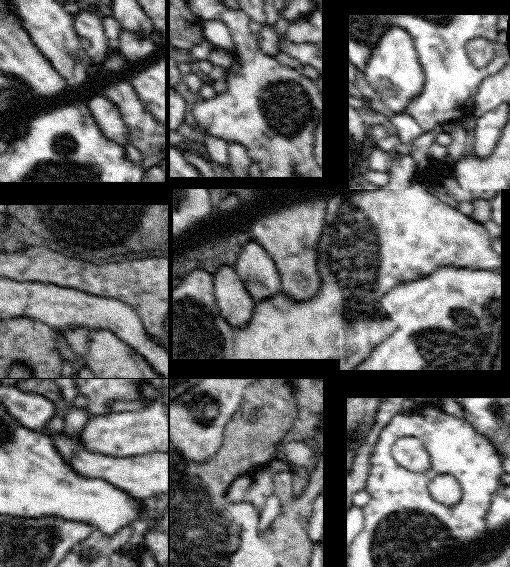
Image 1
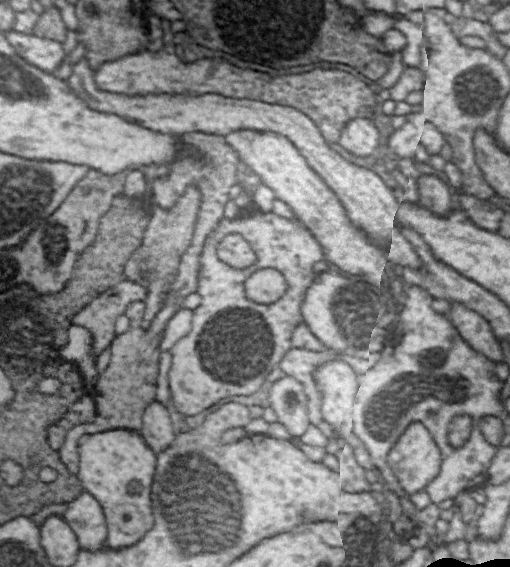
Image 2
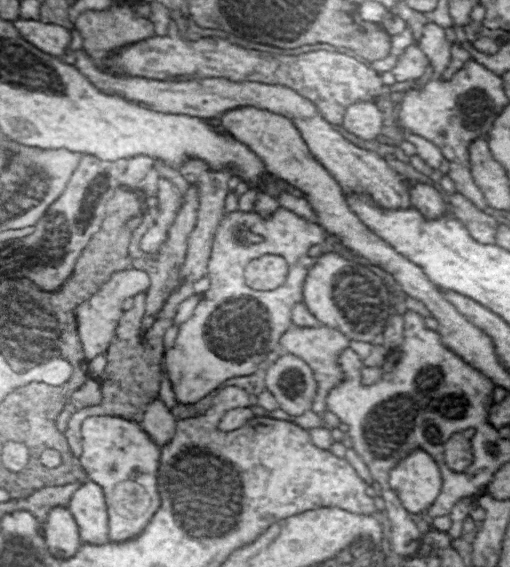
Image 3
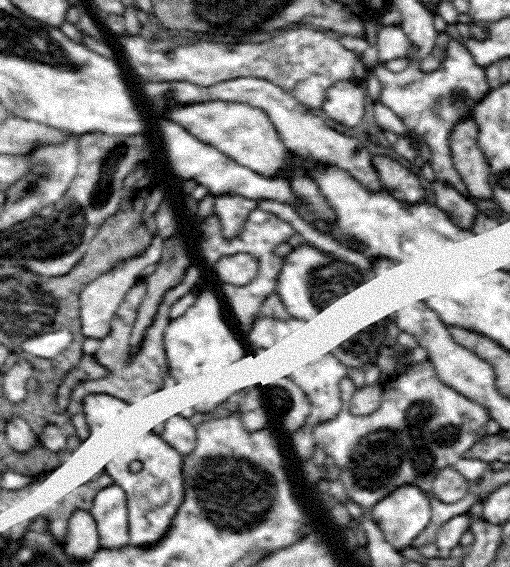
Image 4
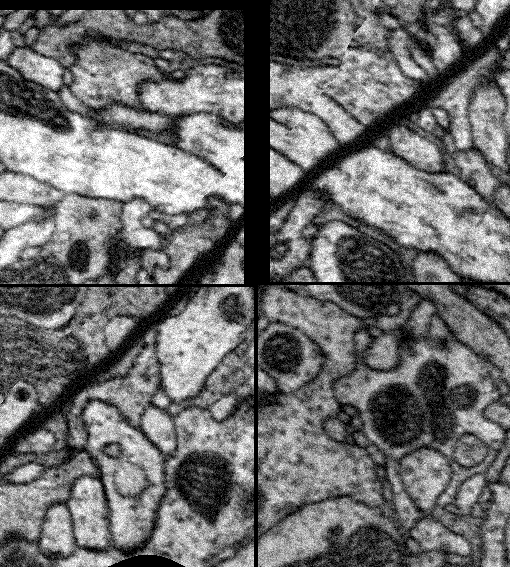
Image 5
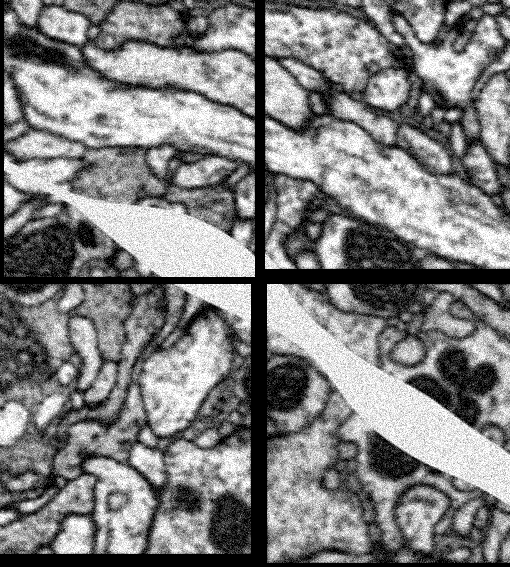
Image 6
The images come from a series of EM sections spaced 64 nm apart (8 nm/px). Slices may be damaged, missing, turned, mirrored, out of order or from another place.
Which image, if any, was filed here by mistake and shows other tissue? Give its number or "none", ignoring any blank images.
none

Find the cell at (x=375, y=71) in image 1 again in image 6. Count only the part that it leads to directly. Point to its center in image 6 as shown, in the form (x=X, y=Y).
(x=421, y=509)

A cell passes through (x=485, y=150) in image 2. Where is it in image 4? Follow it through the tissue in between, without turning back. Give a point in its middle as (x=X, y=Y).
(x=473, y=167)

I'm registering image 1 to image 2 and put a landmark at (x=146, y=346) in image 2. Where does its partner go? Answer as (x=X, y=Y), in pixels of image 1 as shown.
(x=298, y=527)

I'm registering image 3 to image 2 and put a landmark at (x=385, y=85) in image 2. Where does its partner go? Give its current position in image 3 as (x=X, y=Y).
(x=387, y=68)

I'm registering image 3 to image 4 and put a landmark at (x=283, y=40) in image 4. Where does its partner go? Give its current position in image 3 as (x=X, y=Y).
(x=307, y=55)

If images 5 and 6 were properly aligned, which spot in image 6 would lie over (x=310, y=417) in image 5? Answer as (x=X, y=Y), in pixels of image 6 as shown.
(x=304, y=462)

